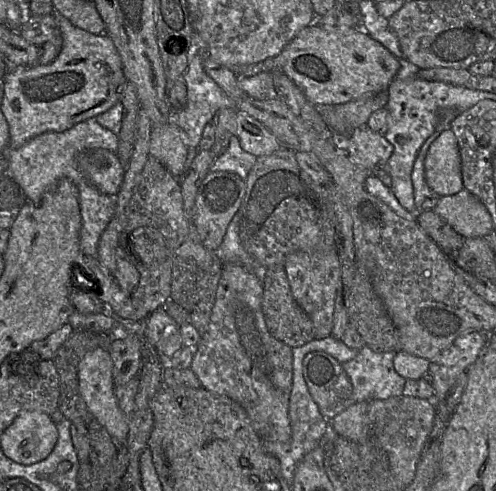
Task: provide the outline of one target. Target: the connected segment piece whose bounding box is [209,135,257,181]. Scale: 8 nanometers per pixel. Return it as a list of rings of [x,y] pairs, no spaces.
[[[232,135],[226,152],[215,158],[209,168],[209,171],[232,172],[238,175],[242,180],[246,181],[256,159],[257,157],[253,154],[244,151],[240,146],[237,136]]]

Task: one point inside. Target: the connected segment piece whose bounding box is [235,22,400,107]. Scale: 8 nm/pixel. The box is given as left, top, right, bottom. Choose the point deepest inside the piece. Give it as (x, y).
(331, 66)

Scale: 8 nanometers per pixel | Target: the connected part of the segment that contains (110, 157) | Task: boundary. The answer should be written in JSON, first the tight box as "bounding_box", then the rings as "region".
{"bounding_box":[77,148,125,195],"region":[[[103,148],[89,149],[78,156],[77,163],[80,172],[91,185],[103,194],[117,195],[125,167],[116,153]]]}

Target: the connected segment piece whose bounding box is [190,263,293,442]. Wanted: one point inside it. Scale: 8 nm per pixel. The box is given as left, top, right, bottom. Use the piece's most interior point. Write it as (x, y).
(237, 357)

